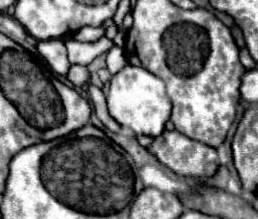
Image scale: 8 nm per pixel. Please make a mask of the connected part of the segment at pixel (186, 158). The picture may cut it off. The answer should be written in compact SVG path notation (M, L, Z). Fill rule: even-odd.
M164 130L158 138L154 138L152 146L148 148L164 166L174 170L182 176L212 176L218 168L216 150L190 140L188 136L172 130Z

